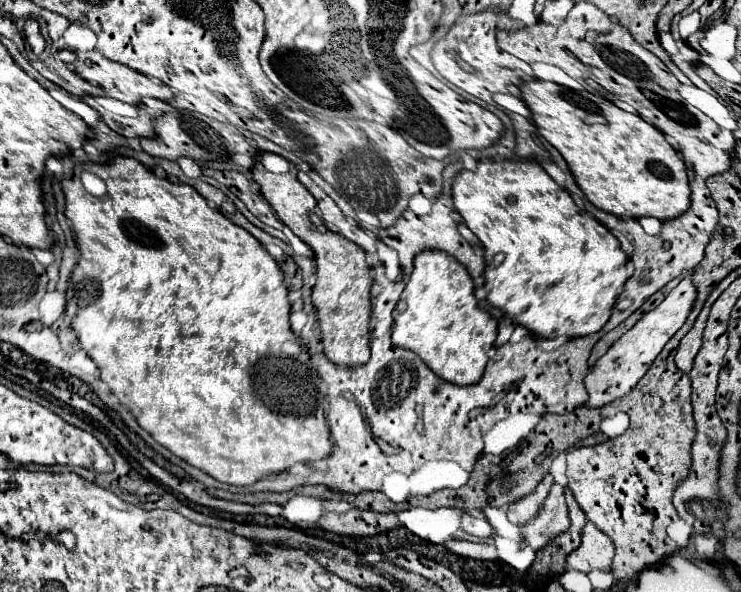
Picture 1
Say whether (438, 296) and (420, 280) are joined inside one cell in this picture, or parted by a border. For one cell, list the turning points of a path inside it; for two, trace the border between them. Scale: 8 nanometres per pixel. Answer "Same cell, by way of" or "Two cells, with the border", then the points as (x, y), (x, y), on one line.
Same cell, by way of (435, 285)

